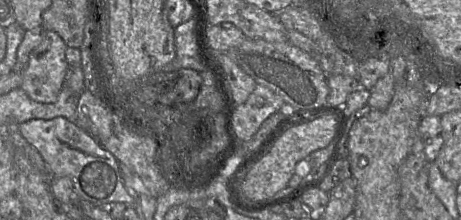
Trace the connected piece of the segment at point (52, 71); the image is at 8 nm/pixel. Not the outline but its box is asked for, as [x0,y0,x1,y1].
[20,30,69,104]

